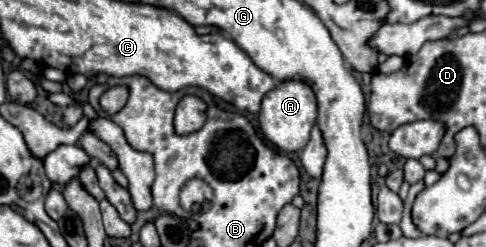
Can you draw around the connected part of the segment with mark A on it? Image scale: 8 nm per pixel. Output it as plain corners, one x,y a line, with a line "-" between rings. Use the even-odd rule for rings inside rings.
298,79
280,81
266,97
262,99
262,109
258,115
260,129
270,143
282,151
300,151
310,139
310,129
316,123
316,95
310,85

